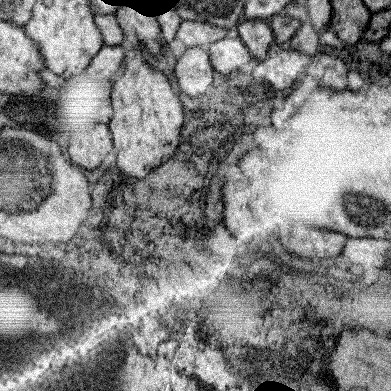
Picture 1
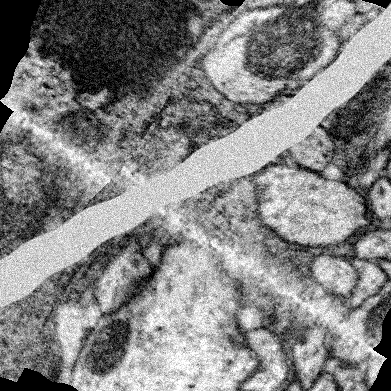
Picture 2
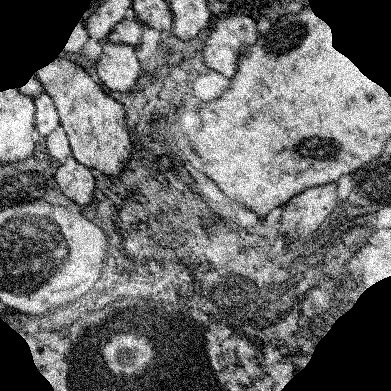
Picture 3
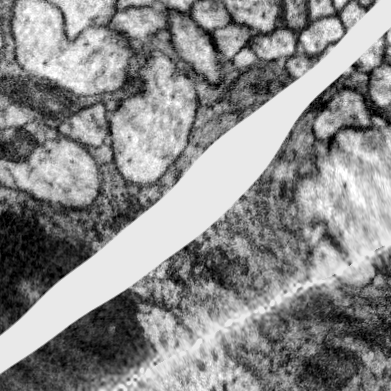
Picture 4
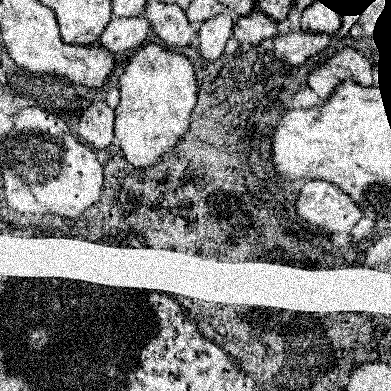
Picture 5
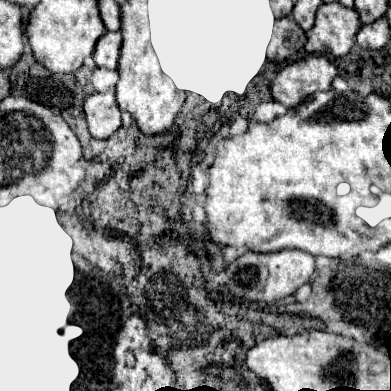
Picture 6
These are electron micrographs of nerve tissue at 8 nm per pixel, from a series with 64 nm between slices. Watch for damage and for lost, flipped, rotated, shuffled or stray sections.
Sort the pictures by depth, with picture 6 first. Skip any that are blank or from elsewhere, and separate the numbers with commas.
6, 3, 1, 2, 5, 4

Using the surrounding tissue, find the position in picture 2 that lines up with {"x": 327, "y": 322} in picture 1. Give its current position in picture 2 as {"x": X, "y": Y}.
{"x": 4, "y": 235}

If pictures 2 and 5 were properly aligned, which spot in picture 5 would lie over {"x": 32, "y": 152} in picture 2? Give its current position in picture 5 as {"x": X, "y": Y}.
{"x": 239, "y": 356}

